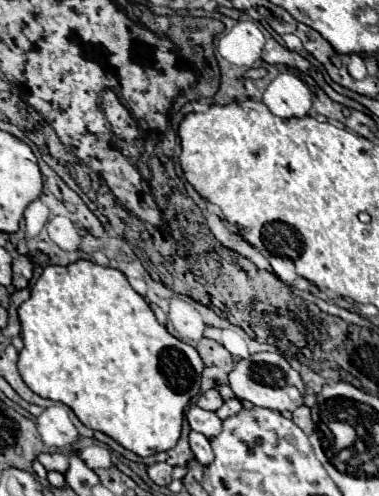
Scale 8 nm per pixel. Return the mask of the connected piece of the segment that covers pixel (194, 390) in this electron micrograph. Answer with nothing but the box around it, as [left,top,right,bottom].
[18,260,204,456]

